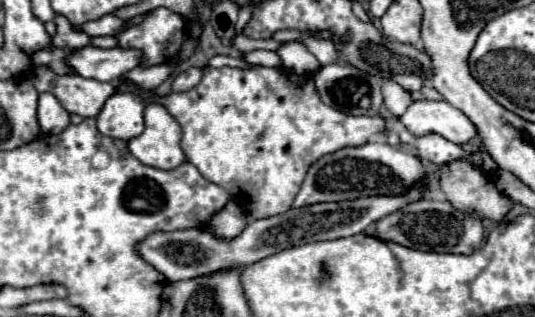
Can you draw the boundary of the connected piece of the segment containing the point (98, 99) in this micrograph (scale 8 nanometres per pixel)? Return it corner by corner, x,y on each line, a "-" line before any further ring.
38,67
38,71
32,75
32,81
40,93
48,91
56,95
70,113
82,117
96,117
102,111
106,99
116,93
114,83
102,83
80,75
60,77
46,67

